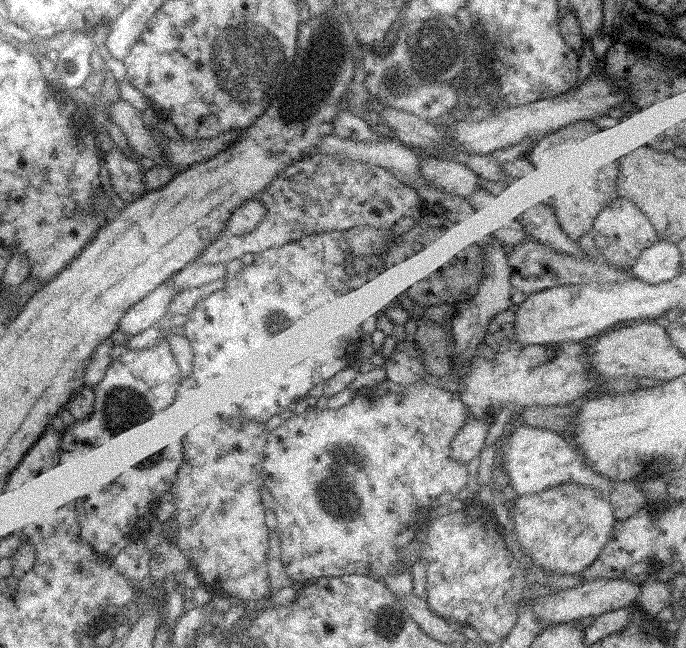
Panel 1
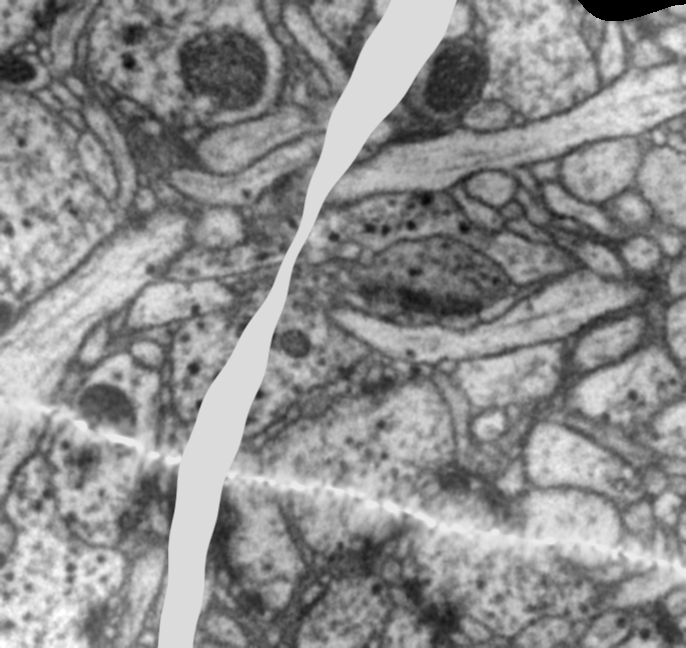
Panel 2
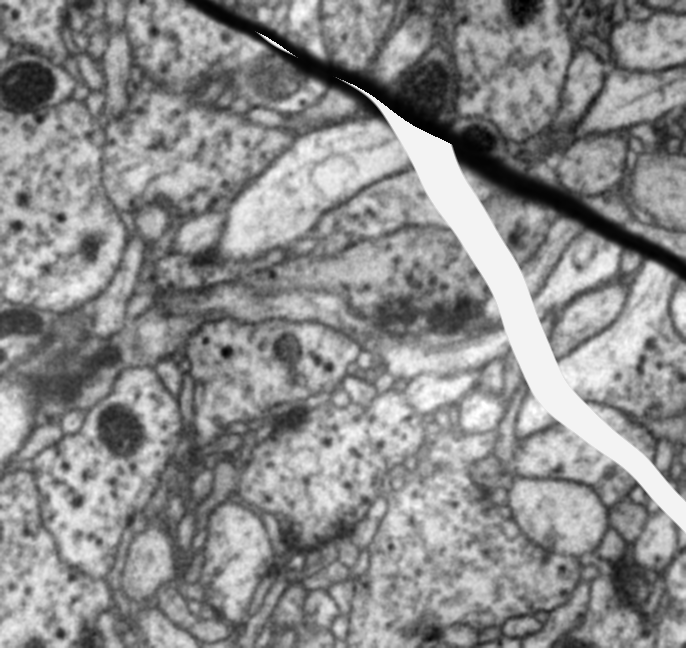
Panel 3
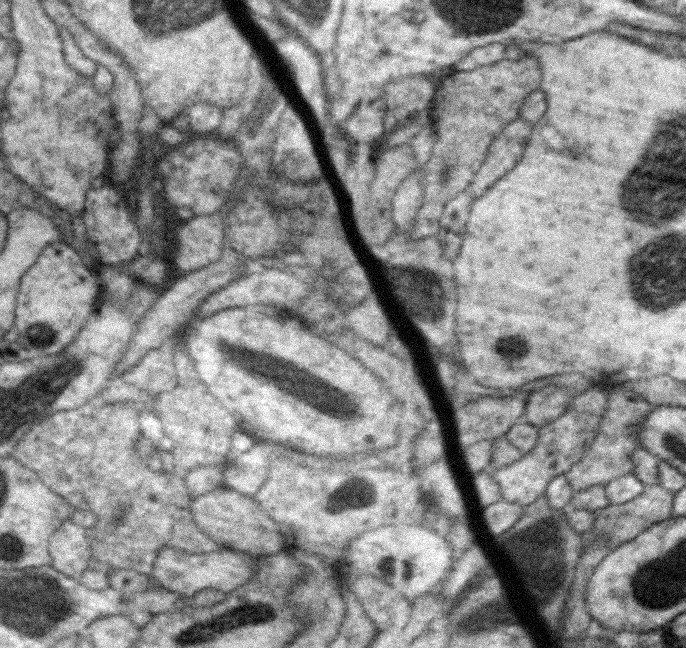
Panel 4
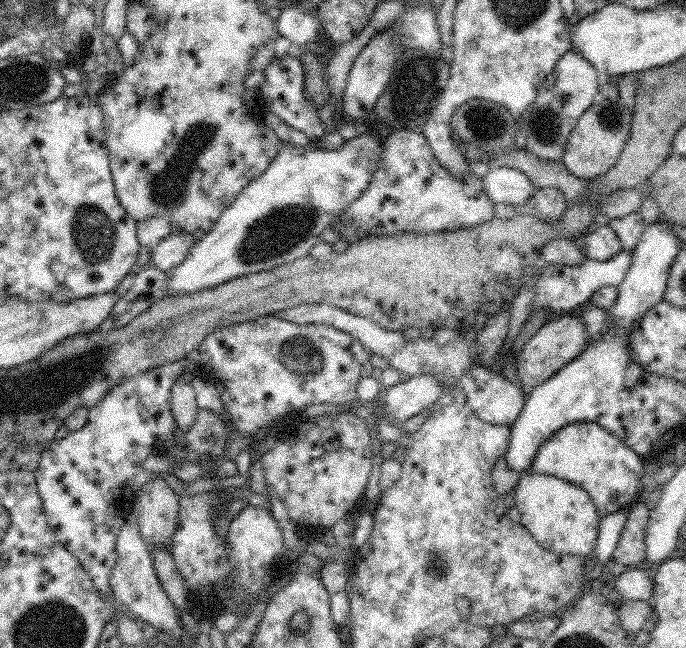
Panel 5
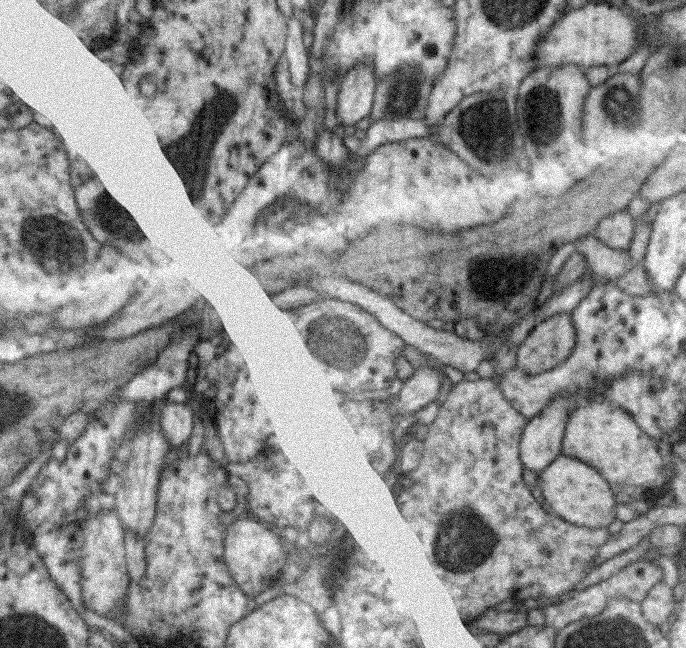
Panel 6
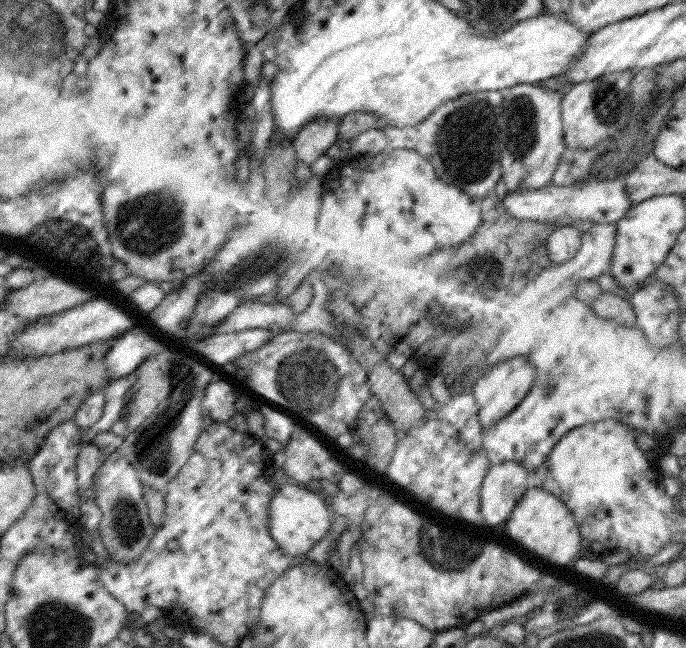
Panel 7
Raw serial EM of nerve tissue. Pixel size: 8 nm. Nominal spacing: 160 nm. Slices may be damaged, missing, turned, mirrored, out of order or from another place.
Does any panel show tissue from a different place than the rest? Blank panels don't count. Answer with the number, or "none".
4

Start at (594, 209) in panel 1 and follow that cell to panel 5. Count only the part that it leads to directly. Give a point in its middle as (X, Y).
(597, 143)

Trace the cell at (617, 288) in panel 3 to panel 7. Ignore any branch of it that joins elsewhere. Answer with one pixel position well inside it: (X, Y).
(500, 391)

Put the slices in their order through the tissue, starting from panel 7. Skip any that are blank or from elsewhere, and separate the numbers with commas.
7, 6, 5, 3, 2, 1

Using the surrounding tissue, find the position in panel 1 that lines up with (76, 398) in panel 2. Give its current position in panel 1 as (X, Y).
(92, 390)

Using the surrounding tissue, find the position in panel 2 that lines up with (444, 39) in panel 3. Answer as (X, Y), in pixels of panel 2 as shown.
(466, 31)

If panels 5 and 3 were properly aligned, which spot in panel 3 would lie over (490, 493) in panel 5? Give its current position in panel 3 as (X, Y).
(482, 495)

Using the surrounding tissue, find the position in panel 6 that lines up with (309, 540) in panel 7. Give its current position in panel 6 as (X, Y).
(272, 574)

